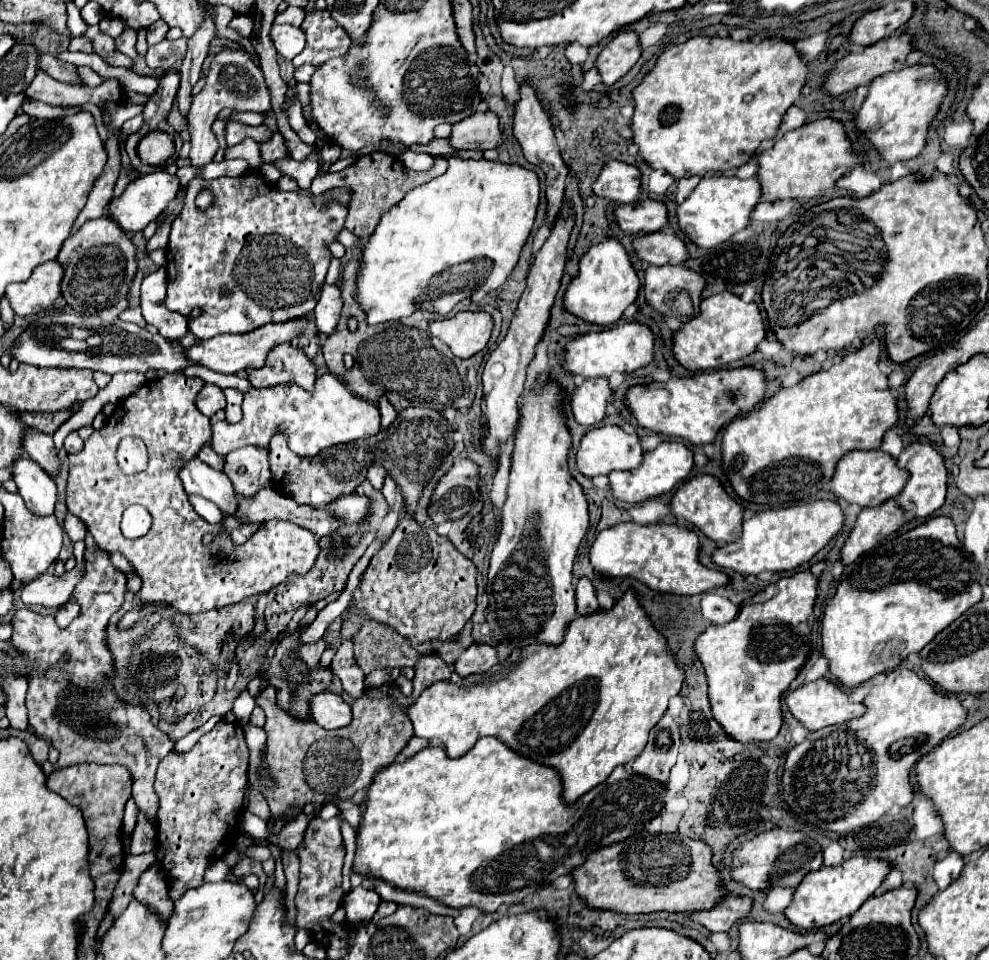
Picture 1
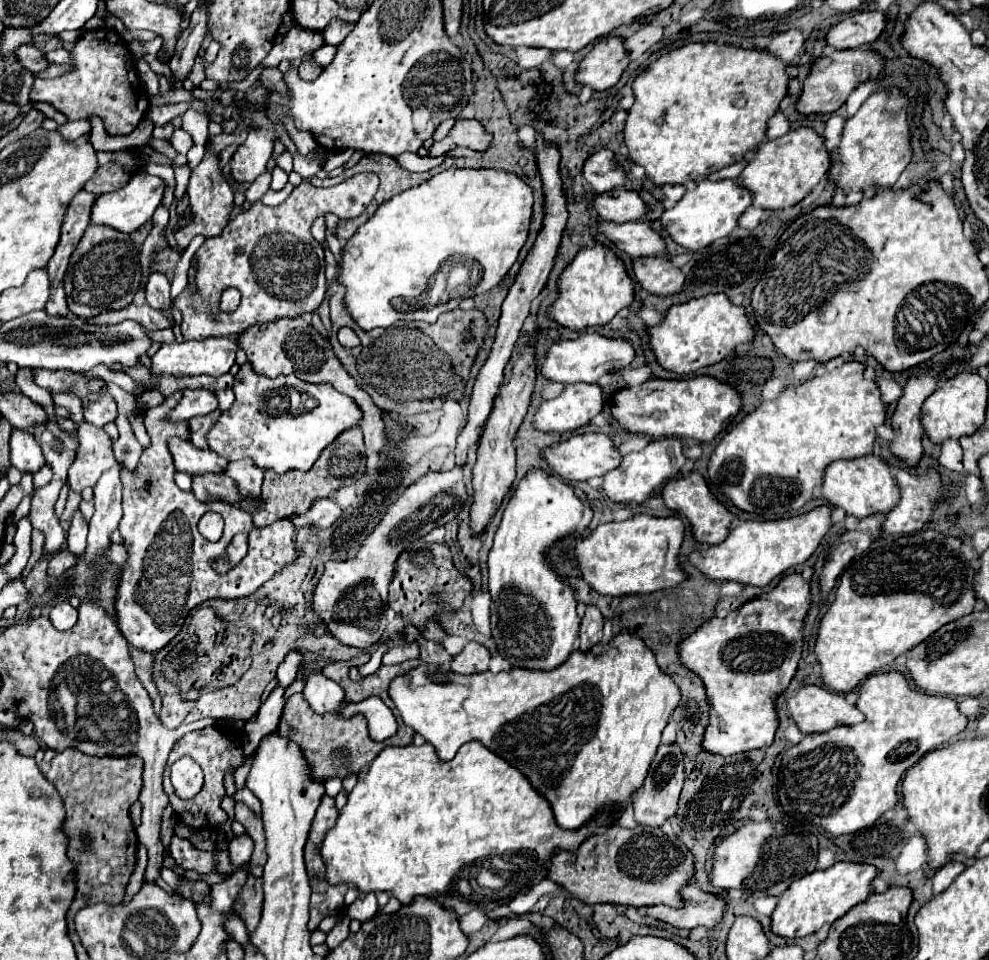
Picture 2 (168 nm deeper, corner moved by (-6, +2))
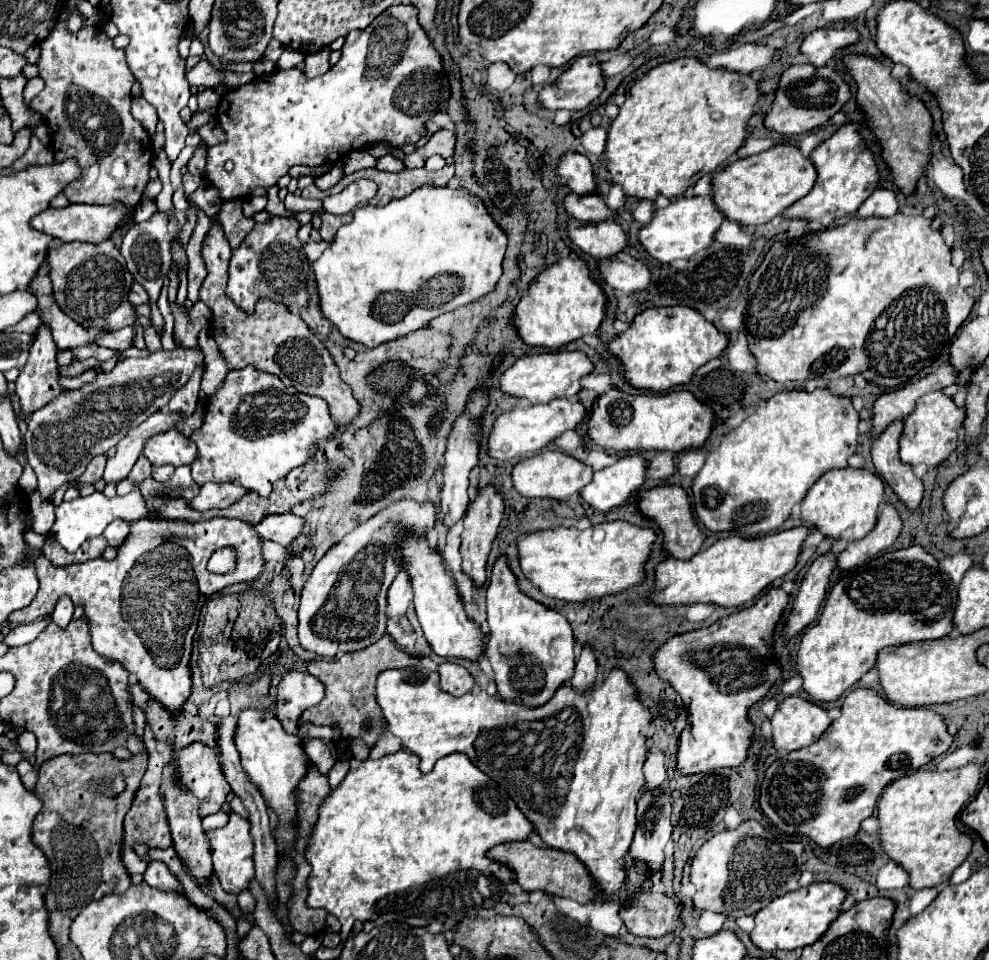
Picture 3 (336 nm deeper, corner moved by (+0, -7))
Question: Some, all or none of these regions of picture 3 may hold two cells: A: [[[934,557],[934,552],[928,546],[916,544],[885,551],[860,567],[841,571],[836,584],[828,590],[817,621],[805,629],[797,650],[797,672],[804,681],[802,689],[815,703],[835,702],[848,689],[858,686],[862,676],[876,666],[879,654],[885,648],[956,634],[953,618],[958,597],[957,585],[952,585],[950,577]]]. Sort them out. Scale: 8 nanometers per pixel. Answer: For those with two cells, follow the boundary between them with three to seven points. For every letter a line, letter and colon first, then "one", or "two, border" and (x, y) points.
A: one

